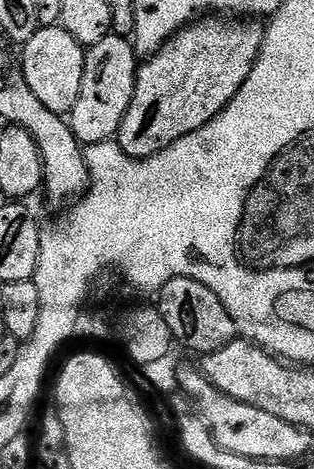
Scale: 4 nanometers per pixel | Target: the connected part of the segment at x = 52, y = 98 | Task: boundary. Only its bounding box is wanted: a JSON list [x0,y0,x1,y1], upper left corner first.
[22,27,86,116]

